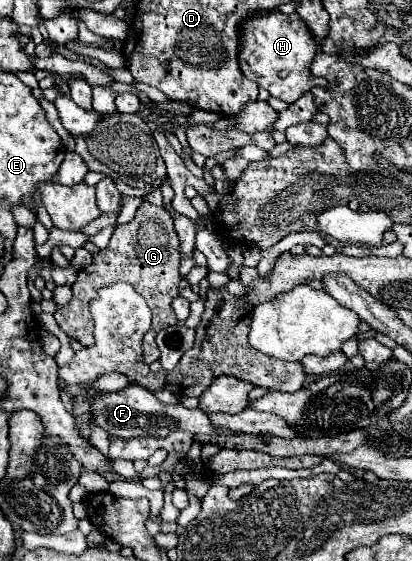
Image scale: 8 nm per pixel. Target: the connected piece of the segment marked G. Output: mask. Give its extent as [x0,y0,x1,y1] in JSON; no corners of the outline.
[54,201,182,365]

